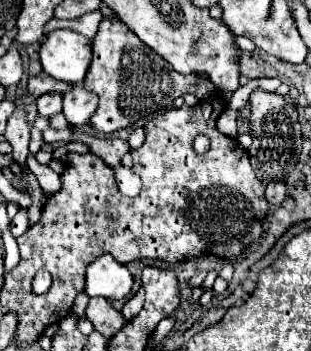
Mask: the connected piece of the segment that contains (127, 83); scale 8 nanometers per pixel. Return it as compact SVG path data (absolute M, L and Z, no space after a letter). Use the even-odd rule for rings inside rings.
M103 19L93 39L93 63L83 79L83 87L99 97L99 107L89 119L89 125L103 135L135 125L139 119L151 117L173 107L177 97L193 93L197 99L207 99L217 87L199 75L177 73L161 55L147 47L121 21Z

